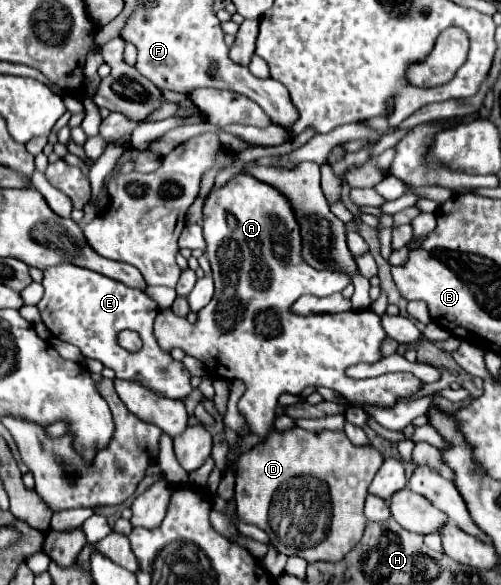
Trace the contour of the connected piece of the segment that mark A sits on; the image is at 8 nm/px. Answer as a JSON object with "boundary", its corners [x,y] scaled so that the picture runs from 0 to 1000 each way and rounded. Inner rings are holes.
{"boundary":[[[499,299],[467,301],[443,323],[419,330],[405,352],[405,402],[431,501],[423,515],[395,532],[391,552],[347,538],[343,528],[323,528],[307,549],[307,573],[319,597],[339,600],[343,593],[363,593],[375,607],[403,617],[419,644],[443,644],[455,651],[479,648],[491,658],[491,672],[479,680],[475,696],[483,709],[491,709],[503,740],[527,744],[539,737],[551,689],[563,672],[599,675],[615,658],[667,665],[699,689],[750,689],[766,696],[782,696],[798,679],[818,679],[830,665],[838,665],[842,651],[822,638],[770,638],[747,648],[691,644],[687,634],[699,624],[758,617],[758,590],[770,576],[770,566],[762,562],[758,542],[750,535],[703,532],[611,542],[583,535],[583,518],[599,504],[663,504],[683,499],[699,485],[699,470],[691,463],[635,463],[603,443],[599,388],[587,371],[579,340],[563,326]]]}

